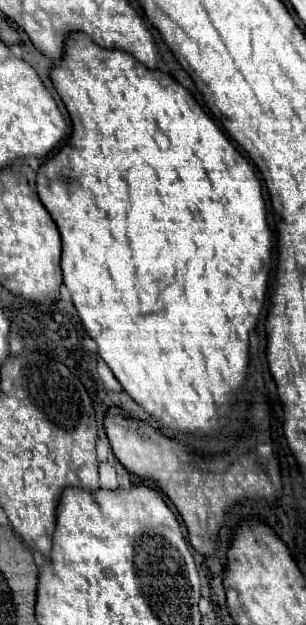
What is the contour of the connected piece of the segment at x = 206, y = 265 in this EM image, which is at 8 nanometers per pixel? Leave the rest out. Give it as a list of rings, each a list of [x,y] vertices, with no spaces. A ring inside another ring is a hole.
[[[70,33],[64,41],[64,55],[60,63],[50,69],[50,79],[72,119],[72,135],[54,157],[40,165],[36,173],[36,191],[62,237],[60,265],[74,307],[88,335],[96,341],[98,355],[112,369],[124,391],[140,403],[160,423],[160,427],[200,435],[212,433],[224,425],[230,397],[246,379],[248,337],[258,321],[268,287],[268,273],[272,267],[272,231],[266,223],[262,185],[248,161],[236,151],[214,119],[196,103],[192,93],[170,75],[140,65],[132,55],[102,49],[84,33]]]

